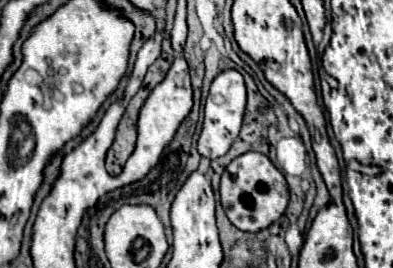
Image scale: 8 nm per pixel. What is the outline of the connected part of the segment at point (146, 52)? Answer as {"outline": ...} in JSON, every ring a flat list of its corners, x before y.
{"outline":[[158,18,156,20,156,34,144,42,144,46,138,52,138,58,134,62,134,70,132,70,132,82,130,82,130,92,138,90,142,84,142,78,148,70,148,66,160,56,160,44,162,44,162,34,164,34,164,20]]}

